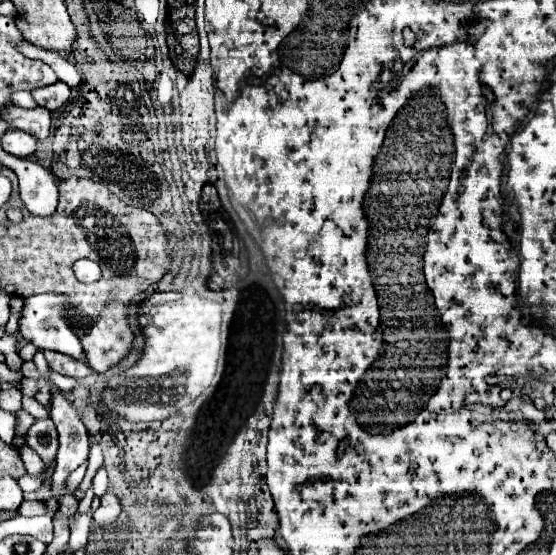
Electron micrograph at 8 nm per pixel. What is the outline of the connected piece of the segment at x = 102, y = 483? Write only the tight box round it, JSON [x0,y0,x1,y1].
[92,468,108,498]

